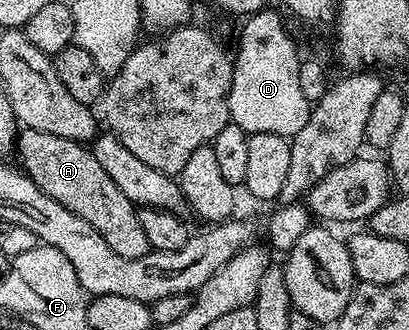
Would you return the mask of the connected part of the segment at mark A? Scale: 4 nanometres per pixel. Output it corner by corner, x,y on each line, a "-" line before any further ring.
23,127
17,136
18,166
24,175
28,175
35,184
53,201
65,205
77,217
89,221
101,237
113,249
113,253
121,253
121,257
136,259
146,255
149,248
145,241
145,229
141,229
141,221
135,204
113,185
113,180
101,169
97,157
93,157
90,146
75,139
57,137
53,133
41,133
37,129

